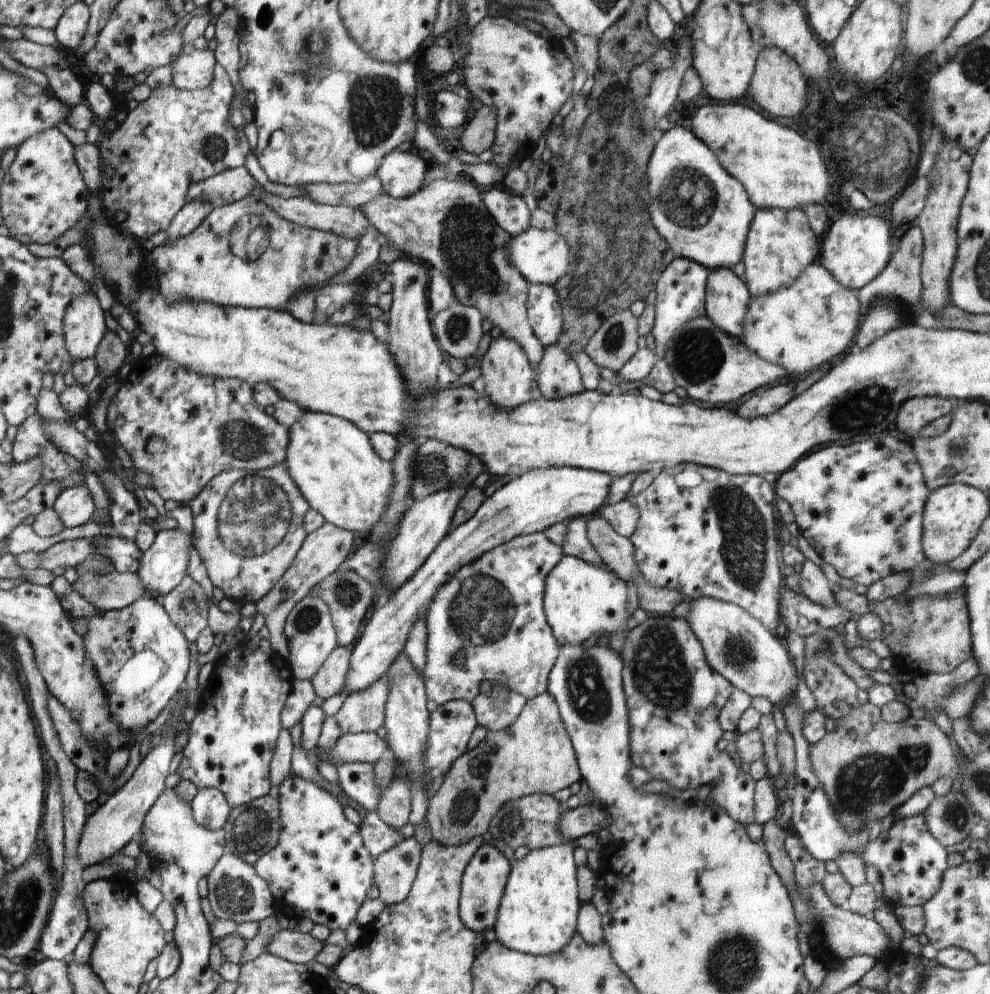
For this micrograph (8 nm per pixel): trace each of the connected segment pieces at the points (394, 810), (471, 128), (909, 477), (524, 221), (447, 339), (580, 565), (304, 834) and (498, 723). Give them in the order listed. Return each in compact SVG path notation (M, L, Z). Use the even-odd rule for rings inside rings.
M394 777L384 790L375 810L378 816L392 828L402 829L410 823L412 812L412 787L402 778Z
M482 105L465 126L461 136L463 150L479 155L484 150L490 149L495 139L496 127L497 110L494 107Z
M879 436L878 438L867 439L866 442L832 443L820 449L816 448L798 461L792 469L788 469L785 473L777 476L777 480L773 484L775 496L783 498L790 504L792 514L794 514L794 522L798 525L800 534L806 538L806 542L814 548L814 552L824 562L828 562L841 577L850 578L854 583L869 587L876 584L881 578L888 577L889 574L909 571L925 558L925 551L921 542L924 540L924 502L926 502L930 490L924 484L925 478L922 478L923 468L920 468L921 464L918 464L919 460L916 460L917 456L914 456L914 451L908 444L904 444L904 442L900 442L892 436L884 436L884 438Z
M494 185L481 195L489 213L512 237L530 229L530 212L520 195Z
M454 300L448 308L431 317L434 334L437 334L438 342L446 354L463 360L482 354L478 344L485 333L482 331L481 312L476 307Z
M564 555L546 575L544 592L544 614L560 645L582 645L594 634L598 636L598 643L613 646L621 653L629 636L627 620L631 618L626 614L628 600L625 581L604 567L595 567L581 558Z
M296 774L286 777L278 786L279 813L281 831L278 844L262 855L253 864L254 870L272 888L274 899L278 898L292 910L292 915L300 920L310 918L315 925L327 926L330 930L348 928L352 920L356 920L356 912L360 904L366 900L368 888L372 884L372 858L368 849L360 840L358 828L348 822L342 814L342 806L327 790L318 788L314 781L307 781Z
M495 683L488 694L480 694L472 701L473 709L477 717L477 723L488 731L508 729L518 712L523 708L525 699L522 695L510 694L502 683Z

